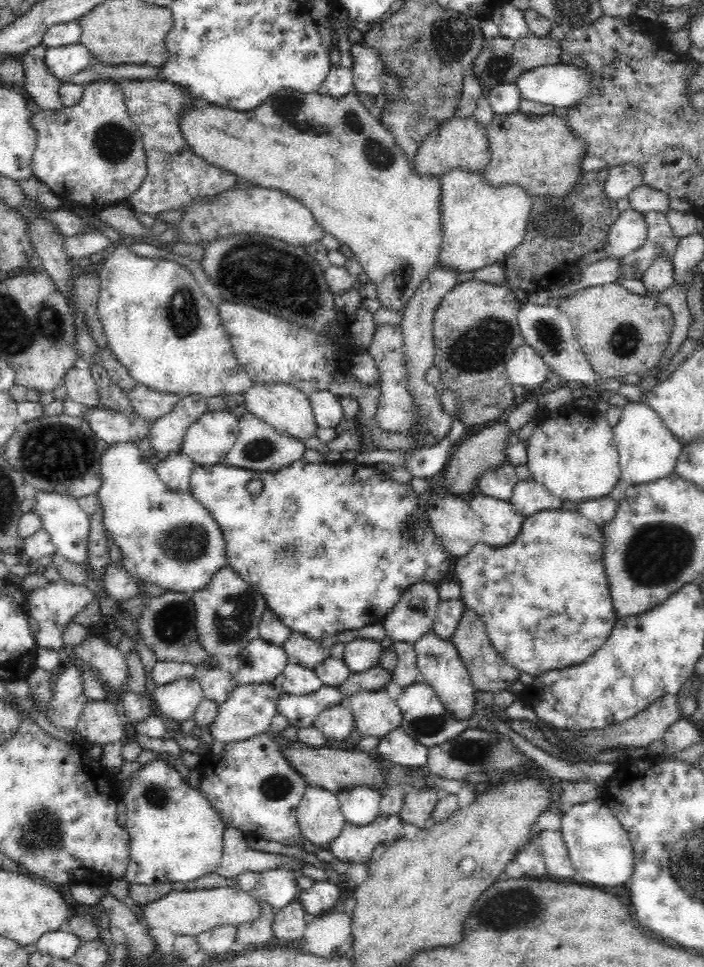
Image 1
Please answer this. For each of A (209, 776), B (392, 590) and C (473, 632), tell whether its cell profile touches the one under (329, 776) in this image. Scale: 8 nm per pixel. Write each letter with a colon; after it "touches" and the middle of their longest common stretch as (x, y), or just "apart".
A: touches (295, 770)
B: apart
C: apart

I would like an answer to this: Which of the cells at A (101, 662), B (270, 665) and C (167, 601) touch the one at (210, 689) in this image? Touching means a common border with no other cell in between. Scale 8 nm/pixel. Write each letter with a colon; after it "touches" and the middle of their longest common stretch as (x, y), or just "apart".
A: apart
B: touches (232, 677)
C: touches (205, 666)

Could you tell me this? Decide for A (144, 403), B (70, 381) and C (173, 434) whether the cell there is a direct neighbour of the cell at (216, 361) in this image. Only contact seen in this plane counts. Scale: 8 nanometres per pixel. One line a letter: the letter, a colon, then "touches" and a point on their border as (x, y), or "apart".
A: touches (159, 391)
B: apart
C: touches (194, 393)

